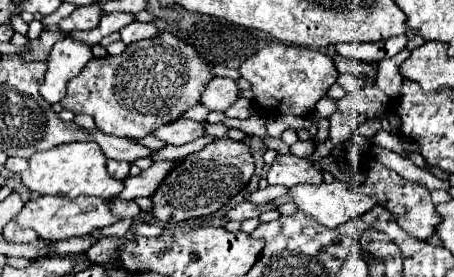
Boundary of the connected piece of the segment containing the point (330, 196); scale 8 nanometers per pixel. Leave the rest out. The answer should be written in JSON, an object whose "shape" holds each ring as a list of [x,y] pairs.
{"shape":[[[337,180],[321,186],[299,184],[291,188],[289,196],[297,204],[297,210],[313,216],[319,224],[327,228],[345,224],[369,212],[377,204],[377,200],[373,200],[371,196],[359,194]]]}

